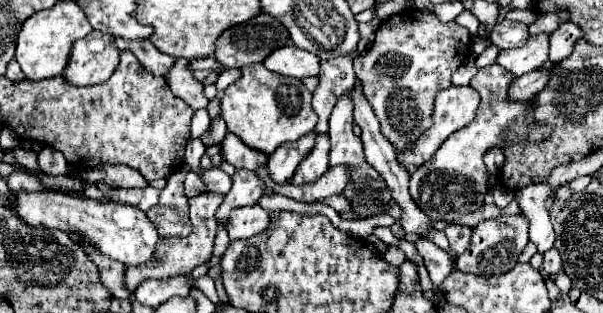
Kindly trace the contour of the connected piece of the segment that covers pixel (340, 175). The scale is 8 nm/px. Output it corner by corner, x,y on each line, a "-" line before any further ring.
337,166
337,168
329,168
327,174
323,174
323,178
319,178
317,182
309,184
309,186
295,186
295,184
275,184
271,182
269,174
267,174
267,168
259,168
259,178
265,180
265,186
273,188
277,194
283,194
283,196
289,196
293,200
299,200
299,202
317,202
321,198
327,198
327,196
333,196
333,194
339,194
345,184
347,184
347,170
345,166

